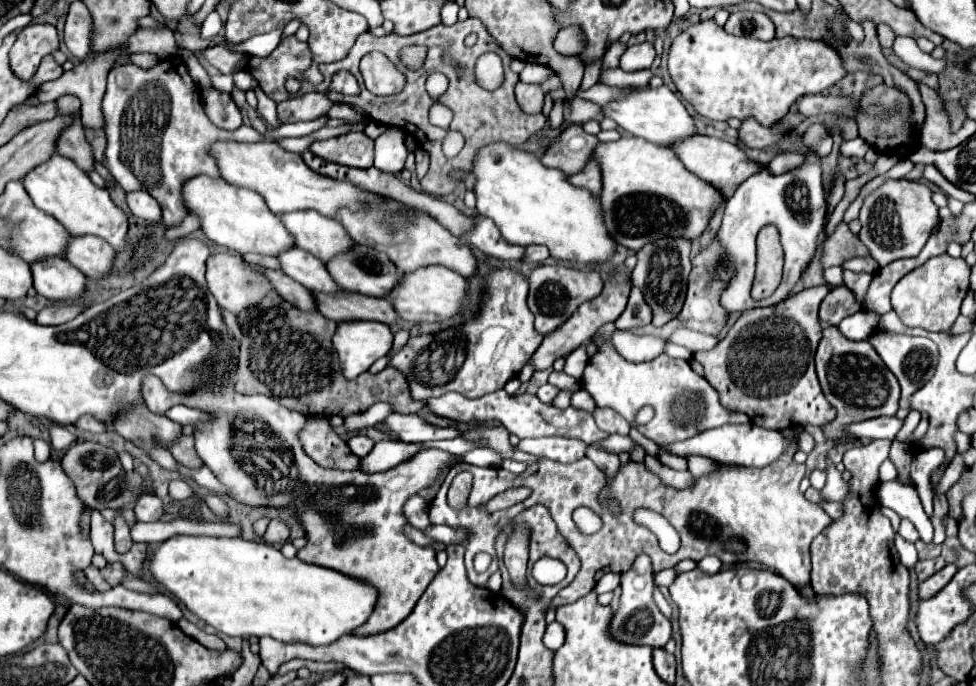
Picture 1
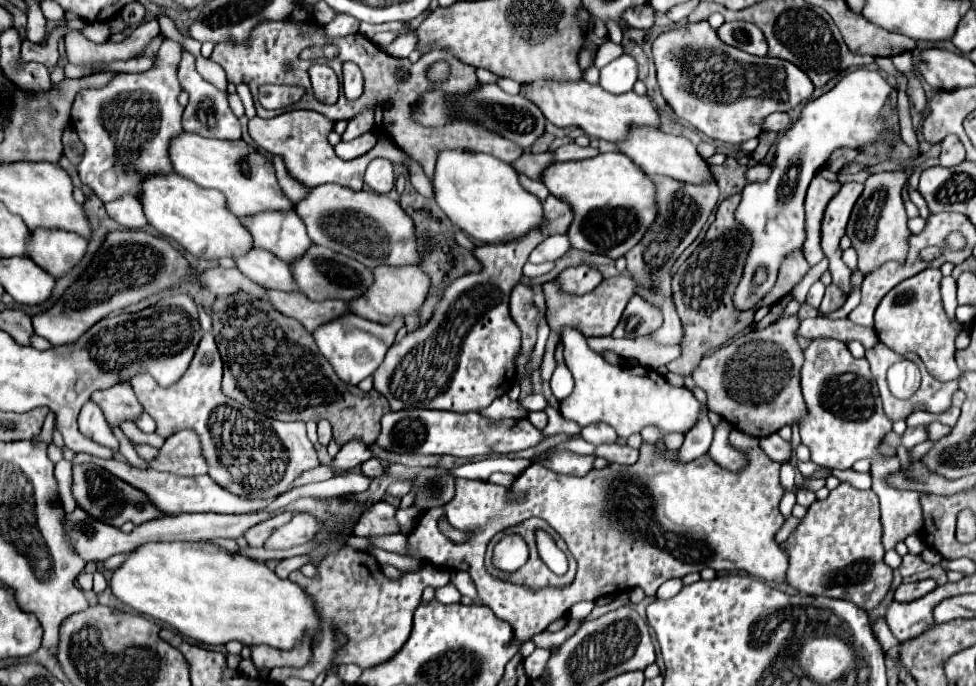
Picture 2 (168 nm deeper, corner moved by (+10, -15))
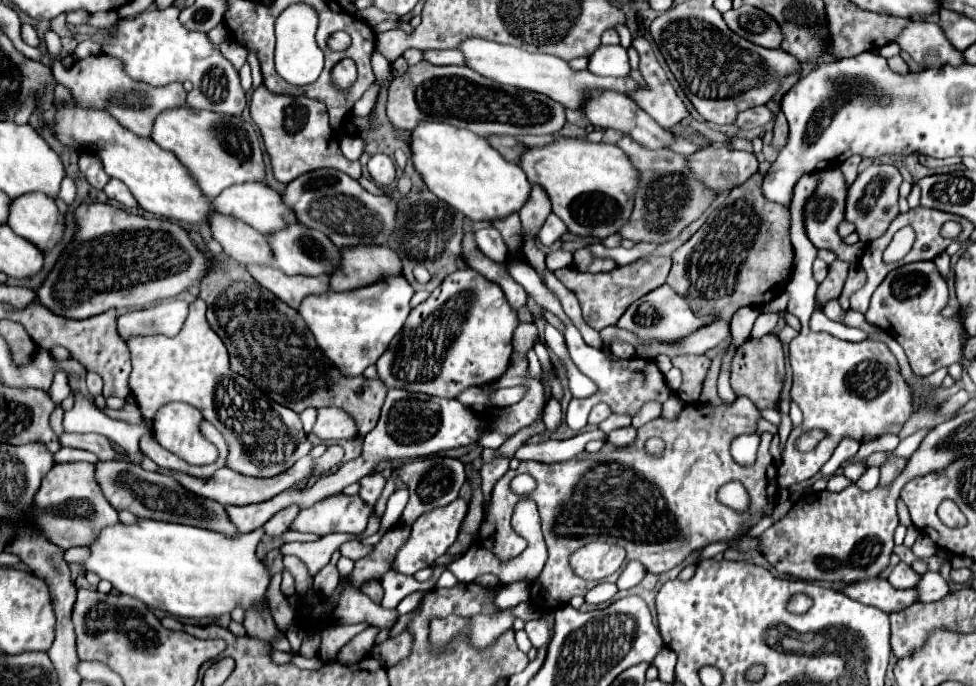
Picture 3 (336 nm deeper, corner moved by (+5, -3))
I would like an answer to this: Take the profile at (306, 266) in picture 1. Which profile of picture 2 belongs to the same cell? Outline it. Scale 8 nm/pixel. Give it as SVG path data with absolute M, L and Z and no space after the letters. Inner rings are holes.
M251 247L245 255L233 257L233 261L245 277L249 277L253 283L261 283L261 287L265 289L297 289L293 287L293 275L289 275L289 265L265 249Z

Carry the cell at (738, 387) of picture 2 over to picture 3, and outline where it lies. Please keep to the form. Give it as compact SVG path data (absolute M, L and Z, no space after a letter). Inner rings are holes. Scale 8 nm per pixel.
M778 335L748 339L738 347L730 365L730 385L738 397L748 397L758 409L778 409L780 391L786 381L786 355Z

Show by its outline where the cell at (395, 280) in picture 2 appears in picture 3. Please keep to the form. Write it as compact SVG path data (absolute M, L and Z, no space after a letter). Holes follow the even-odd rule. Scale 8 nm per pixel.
M358 245L342 249L342 265L330 277L330 287L332 291L352 291L394 275L402 275L402 259L398 259L396 251Z

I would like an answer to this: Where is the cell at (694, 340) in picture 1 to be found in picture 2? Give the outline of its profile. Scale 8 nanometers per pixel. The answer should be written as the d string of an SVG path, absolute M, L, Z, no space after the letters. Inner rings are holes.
M587 337L587 345L599 355L603 355L605 351L611 351L623 359L637 359L641 365L651 367L651 369L663 367L681 355L681 349L677 345L663 347L663 345L653 343L649 337L643 337L643 339Z

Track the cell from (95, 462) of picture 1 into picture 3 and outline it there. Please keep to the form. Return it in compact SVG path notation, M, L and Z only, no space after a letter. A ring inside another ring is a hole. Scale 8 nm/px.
M98 461L94 477L98 479L98 485L102 487L102 493L106 495L108 503L112 503L116 511L126 509L144 519L194 525L226 535L236 535L236 527L228 521L228 515L220 503L186 491L184 487L174 483L174 479L170 479L170 473L144 471L140 465L130 461Z

